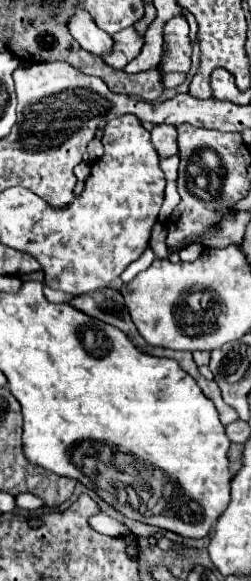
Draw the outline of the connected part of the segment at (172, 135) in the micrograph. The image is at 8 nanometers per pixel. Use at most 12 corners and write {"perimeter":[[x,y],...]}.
{"perimeter":[[155,125],[151,141],[161,157],[175,155],[177,129]]}

